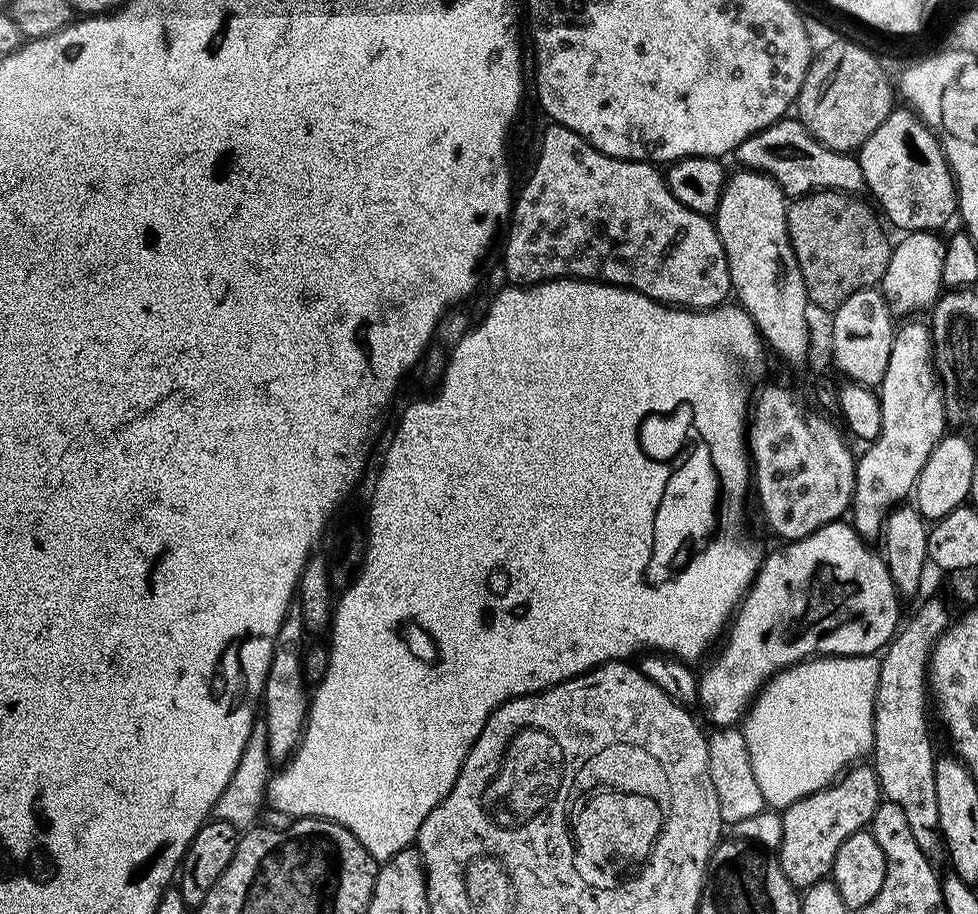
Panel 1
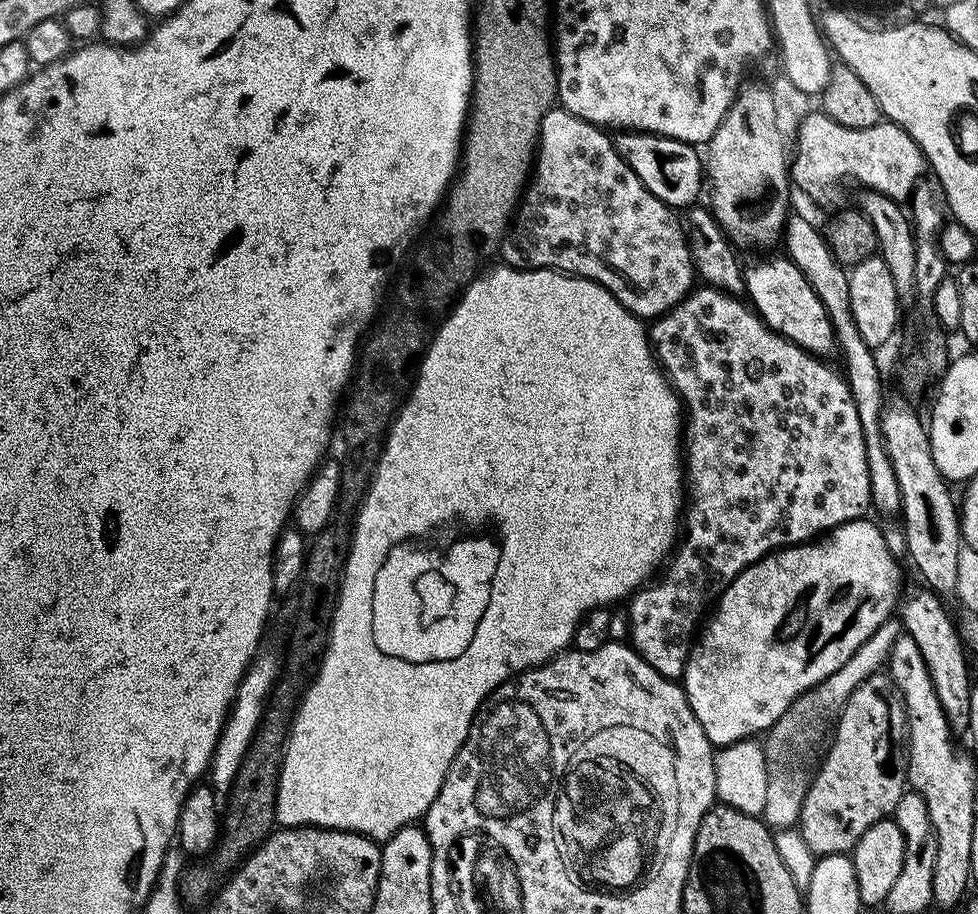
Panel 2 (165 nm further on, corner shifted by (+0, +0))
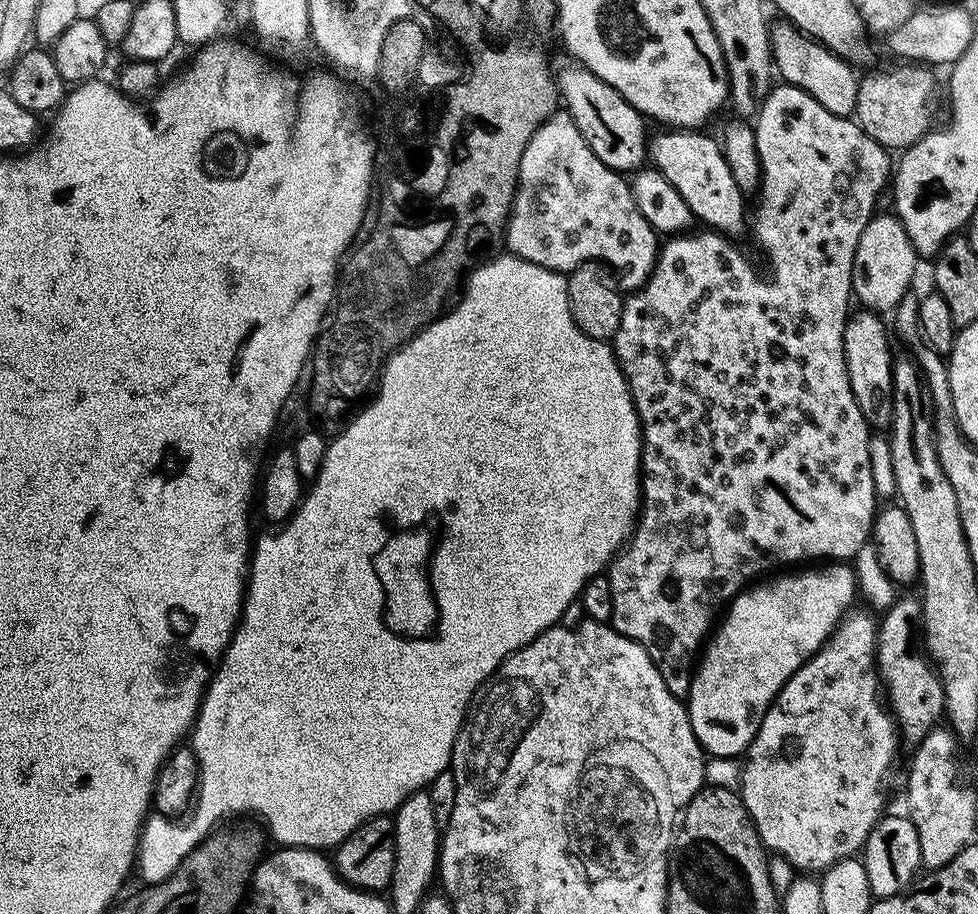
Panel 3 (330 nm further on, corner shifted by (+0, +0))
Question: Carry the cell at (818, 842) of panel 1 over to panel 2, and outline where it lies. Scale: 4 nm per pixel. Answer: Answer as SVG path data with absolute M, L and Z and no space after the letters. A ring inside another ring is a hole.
M877 670L873 676L866 678L856 687L854 694L844 700L839 712L836 737L833 738L816 777L807 785L798 813L798 827L802 838L817 857L839 852L851 853L858 838L862 838L862 834L866 834L866 830L870 830L874 822L887 820L895 813L898 798L902 798L906 791L908 711L904 708L903 696L892 683L892 677L887 671Z

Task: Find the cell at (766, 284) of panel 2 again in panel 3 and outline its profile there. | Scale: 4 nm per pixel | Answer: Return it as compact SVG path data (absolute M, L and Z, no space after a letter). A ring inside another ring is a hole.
M660 130L650 140L650 160L659 172L682 194L686 206L690 206L693 217L709 229L723 232L725 236L735 237L740 227L745 227L745 193L734 182L730 166L726 162L719 139L703 136L700 130Z

